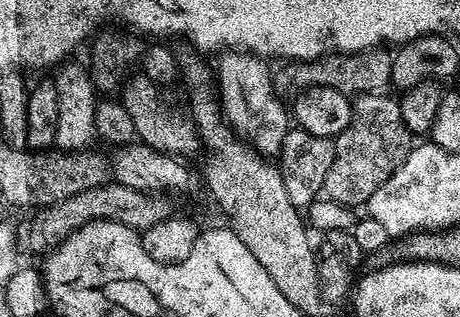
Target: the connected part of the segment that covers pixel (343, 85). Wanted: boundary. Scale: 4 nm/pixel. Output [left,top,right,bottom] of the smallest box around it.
[273,48,394,96]

